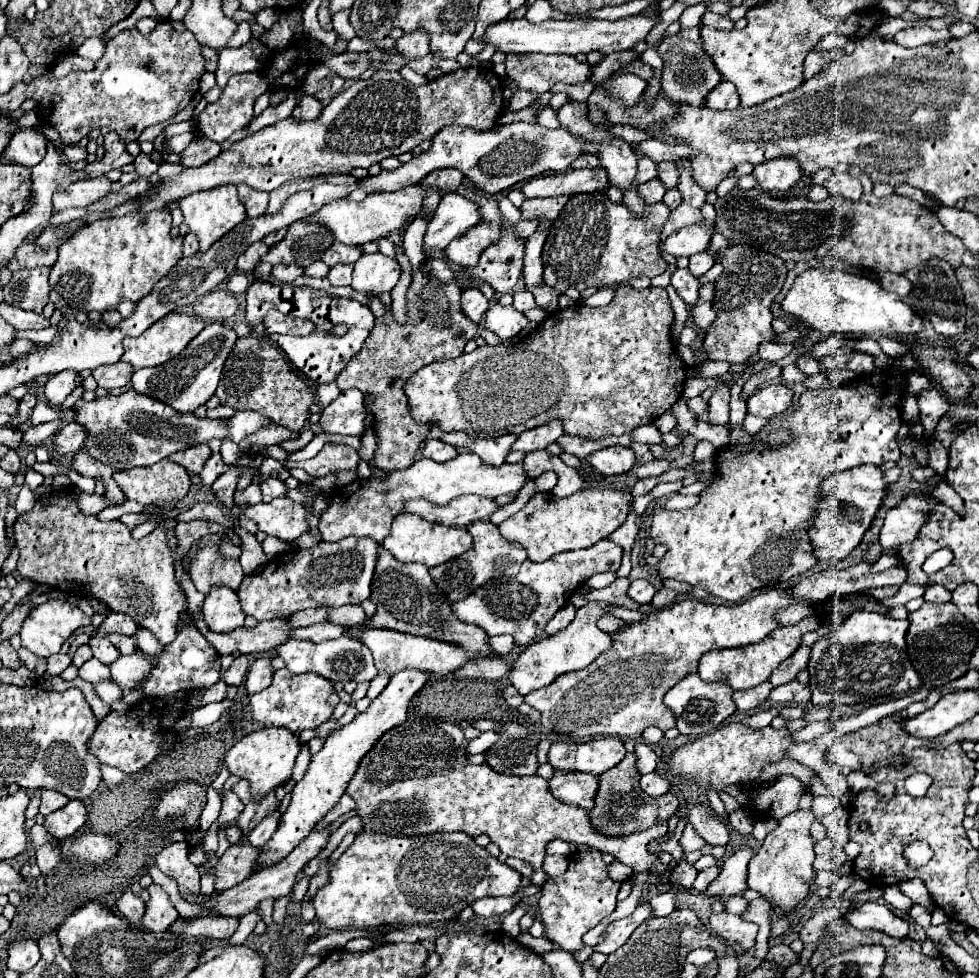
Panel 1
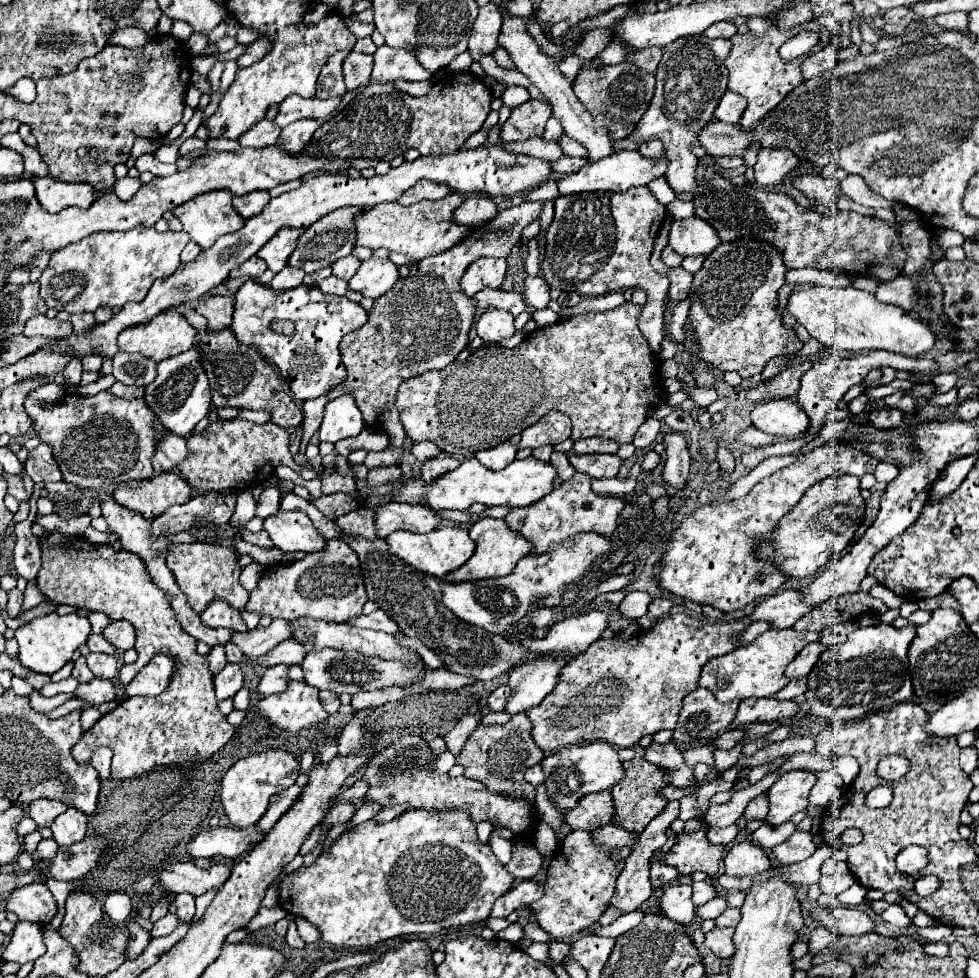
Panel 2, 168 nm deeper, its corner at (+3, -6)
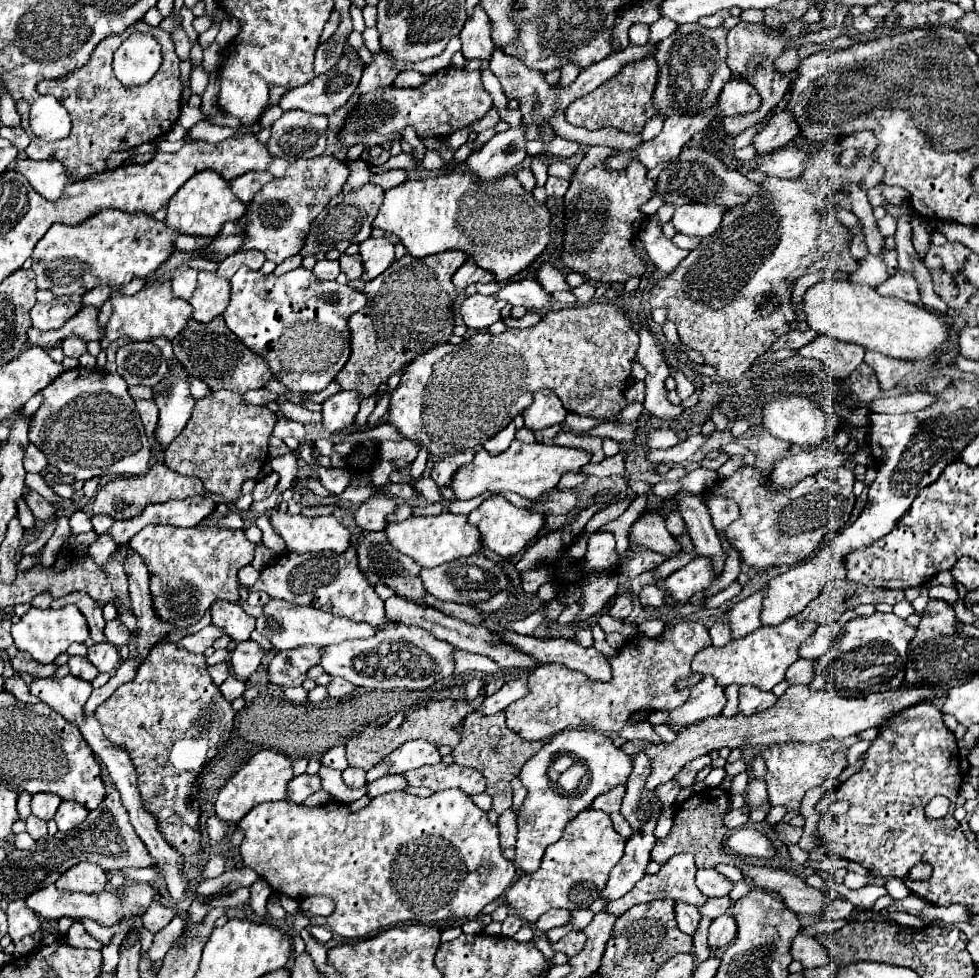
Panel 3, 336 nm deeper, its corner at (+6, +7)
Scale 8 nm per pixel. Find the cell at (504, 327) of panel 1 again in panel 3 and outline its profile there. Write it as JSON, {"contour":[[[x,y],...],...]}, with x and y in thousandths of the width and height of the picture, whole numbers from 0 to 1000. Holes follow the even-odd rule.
{"contour":[[[484,300],[472,308],[470,324],[476,334],[492,338],[511,326],[511,318],[515,312],[517,310],[507,304],[494,304],[490,300]]]}

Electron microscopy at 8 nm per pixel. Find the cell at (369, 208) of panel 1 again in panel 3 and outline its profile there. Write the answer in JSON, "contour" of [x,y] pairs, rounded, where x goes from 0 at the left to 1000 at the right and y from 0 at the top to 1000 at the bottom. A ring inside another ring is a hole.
{"contour":[[[456,177],[441,183],[429,183],[400,191],[394,195],[392,208],[380,228],[390,236],[400,236],[415,253],[421,263],[437,263],[454,257],[472,257],[488,273],[501,277],[509,289],[517,289],[527,279],[541,273],[560,253],[562,246],[562,216],[558,208],[550,208],[543,195],[537,195],[525,179],[515,179],[507,183],[494,183],[492,187],[482,181],[482,177]]]}

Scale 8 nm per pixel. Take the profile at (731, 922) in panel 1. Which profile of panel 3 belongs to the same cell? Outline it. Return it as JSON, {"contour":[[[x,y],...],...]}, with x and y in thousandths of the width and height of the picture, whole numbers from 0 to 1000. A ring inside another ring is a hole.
{"contour":[[[748,936],[731,938],[723,950],[723,966],[729,970],[740,970],[752,960],[752,940]]]}

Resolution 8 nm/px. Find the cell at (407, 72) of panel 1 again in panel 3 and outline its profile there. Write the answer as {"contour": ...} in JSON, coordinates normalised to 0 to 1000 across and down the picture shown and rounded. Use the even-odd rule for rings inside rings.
{"contour":[[[411,73],[407,79],[404,79],[404,89],[411,89],[411,91],[425,91],[429,89],[431,85],[435,85],[437,79],[427,75],[427,73]]]}

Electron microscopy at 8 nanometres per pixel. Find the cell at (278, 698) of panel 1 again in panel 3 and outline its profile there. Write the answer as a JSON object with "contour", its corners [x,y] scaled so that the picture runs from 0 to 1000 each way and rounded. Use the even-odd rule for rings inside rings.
{"contour":[[[304,700],[304,702],[294,702],[294,704],[290,704],[290,711],[296,715],[296,717],[300,717],[300,719],[313,719],[313,704],[308,702],[308,700]]]}

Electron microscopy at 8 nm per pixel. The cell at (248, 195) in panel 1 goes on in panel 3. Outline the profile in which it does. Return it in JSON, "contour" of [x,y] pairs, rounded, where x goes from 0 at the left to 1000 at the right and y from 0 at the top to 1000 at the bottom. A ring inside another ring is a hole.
{"contour":[[[253,175],[253,177],[249,177],[247,181],[237,183],[235,189],[237,189],[239,199],[241,199],[249,210],[253,210],[255,203],[259,201],[259,197],[261,197],[264,193],[268,193],[272,187],[276,187],[276,183],[280,183],[280,179],[274,177],[274,175]]]}

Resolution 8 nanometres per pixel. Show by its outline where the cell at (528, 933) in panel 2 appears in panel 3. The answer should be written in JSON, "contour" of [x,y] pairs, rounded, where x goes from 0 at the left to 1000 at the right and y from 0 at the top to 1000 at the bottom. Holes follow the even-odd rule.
{"contour":[[[586,952],[586,954],[580,954],[578,958],[574,958],[570,964],[566,964],[564,970],[572,972],[572,974],[578,974],[580,979],[584,979],[584,976],[588,976],[588,974],[594,972],[597,964],[599,964],[599,956],[594,952]]]}

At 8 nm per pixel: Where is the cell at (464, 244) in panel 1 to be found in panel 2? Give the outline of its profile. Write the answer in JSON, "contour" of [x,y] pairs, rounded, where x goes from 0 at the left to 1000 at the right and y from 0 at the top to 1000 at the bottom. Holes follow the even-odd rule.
{"contour":[[[489,264],[479,270],[471,284],[471,297],[477,303],[483,303],[495,292],[512,294],[512,288],[516,284],[518,268],[516,264]]]}

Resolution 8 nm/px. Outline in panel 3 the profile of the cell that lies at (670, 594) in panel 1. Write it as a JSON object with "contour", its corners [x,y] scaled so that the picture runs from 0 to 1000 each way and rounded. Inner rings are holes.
{"contour":[[[662,598],[652,606],[652,615],[656,619],[664,619],[664,621],[678,619],[678,610],[680,610],[680,606],[672,598]]]}

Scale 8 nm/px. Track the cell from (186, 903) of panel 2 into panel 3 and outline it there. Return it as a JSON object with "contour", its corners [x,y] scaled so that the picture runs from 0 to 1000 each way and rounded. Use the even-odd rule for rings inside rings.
{"contour":[[[178,937],[168,950],[158,955],[156,965],[150,972],[151,980],[156,984],[166,982],[178,962],[186,955],[188,946],[185,938]]]}

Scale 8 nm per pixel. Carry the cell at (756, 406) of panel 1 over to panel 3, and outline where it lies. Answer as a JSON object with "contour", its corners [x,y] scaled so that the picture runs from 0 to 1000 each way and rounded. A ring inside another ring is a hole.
{"contour":[[[797,406],[780,414],[780,437],[795,449],[821,455],[821,457],[831,457],[842,453],[844,449],[852,447],[854,439],[862,435],[862,428],[856,426],[854,422],[844,422],[838,414],[829,412],[823,406]]]}

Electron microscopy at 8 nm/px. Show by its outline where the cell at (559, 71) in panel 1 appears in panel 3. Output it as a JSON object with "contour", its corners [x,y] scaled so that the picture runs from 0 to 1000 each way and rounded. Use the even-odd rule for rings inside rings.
{"contour":[[[668,58],[658,60],[656,64],[648,64],[648,69],[639,69],[639,73],[631,77],[631,81],[623,81],[623,85],[617,85],[615,89],[611,89],[611,93],[605,93],[582,105],[578,111],[578,124],[582,128],[599,130],[603,134],[625,128],[641,136],[654,136],[660,124],[664,124],[666,120],[680,122],[680,118],[676,118],[666,103],[670,85],[672,85],[672,64]]]}

